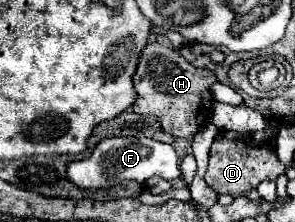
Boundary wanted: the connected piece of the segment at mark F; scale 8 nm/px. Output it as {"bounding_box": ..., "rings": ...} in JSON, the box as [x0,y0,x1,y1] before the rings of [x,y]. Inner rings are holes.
{"bounding_box":[67,136,181,190],"rings":[[[147,136],[105,138],[95,146],[95,150],[89,158],[79,160],[79,162],[71,162],[67,166],[67,178],[73,184],[77,184],[79,188],[89,188],[89,190],[107,188],[107,186],[113,186],[113,184],[121,184],[125,180],[145,182],[153,176],[175,182],[181,176],[181,172],[179,172],[179,160],[177,160],[177,154],[175,154],[173,146],[151,140]]]}

